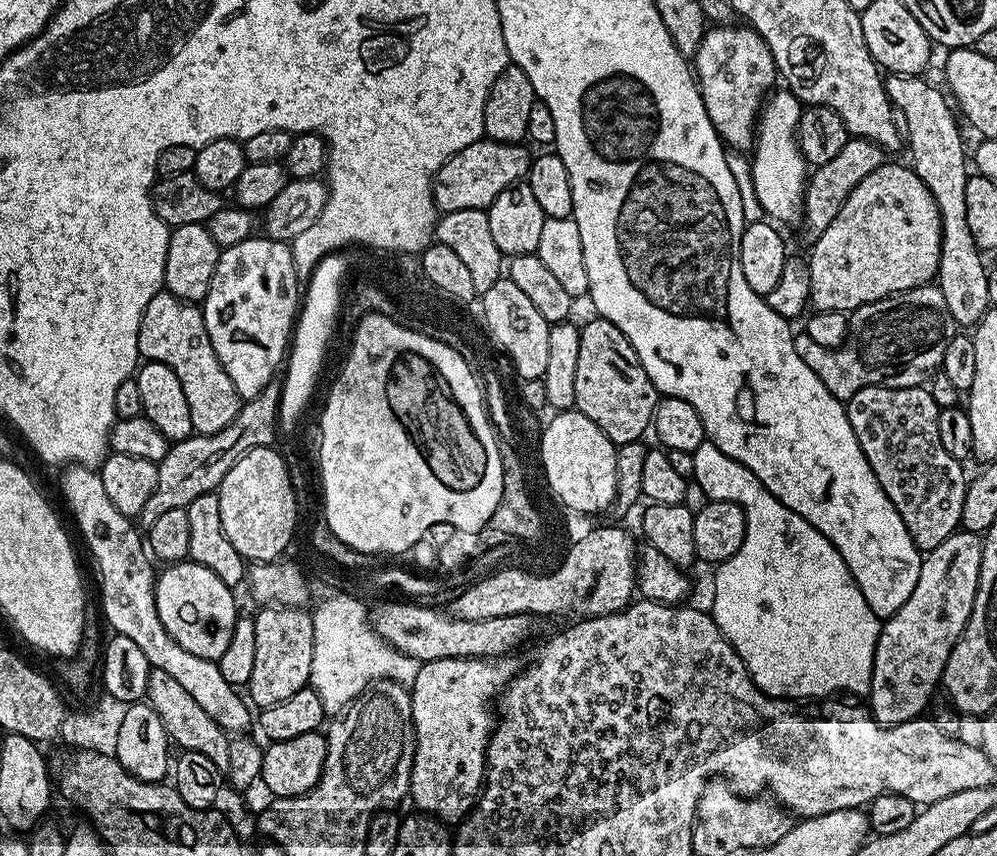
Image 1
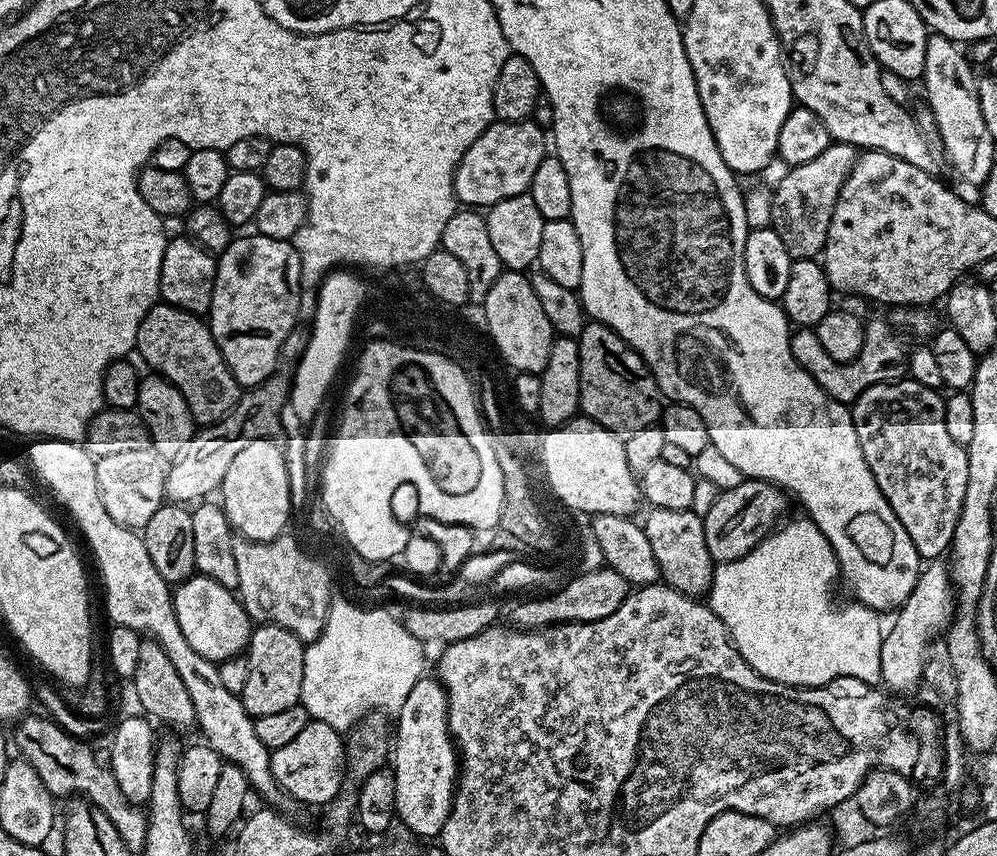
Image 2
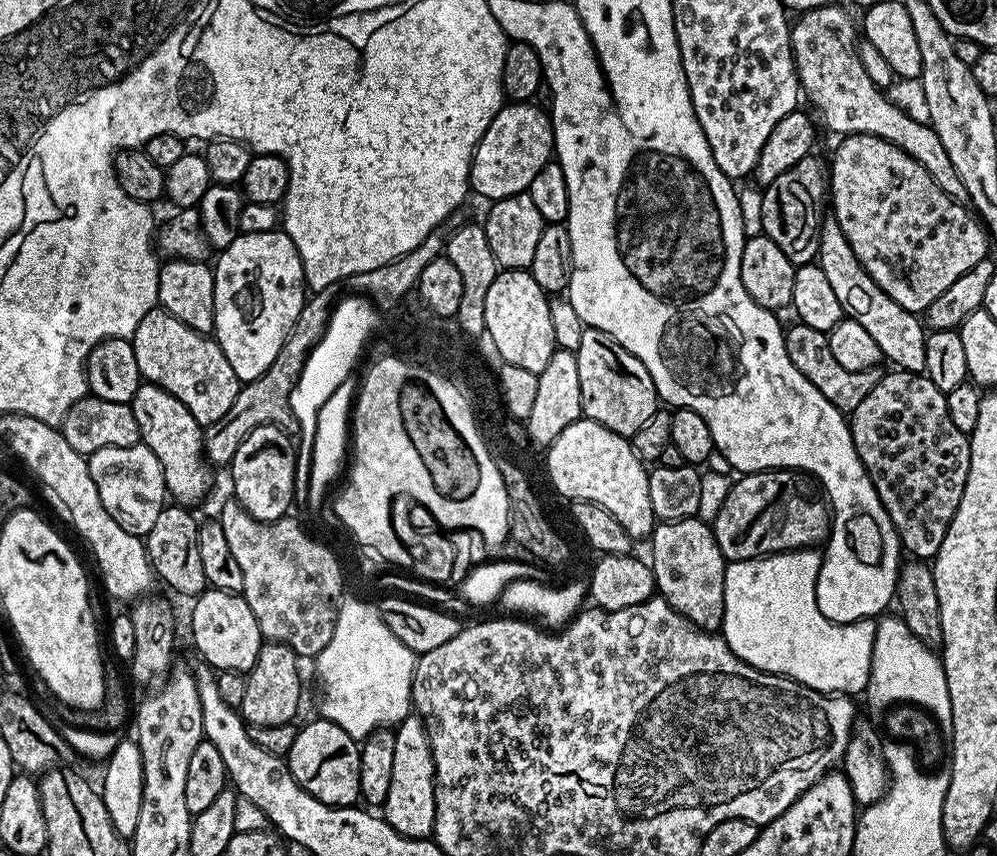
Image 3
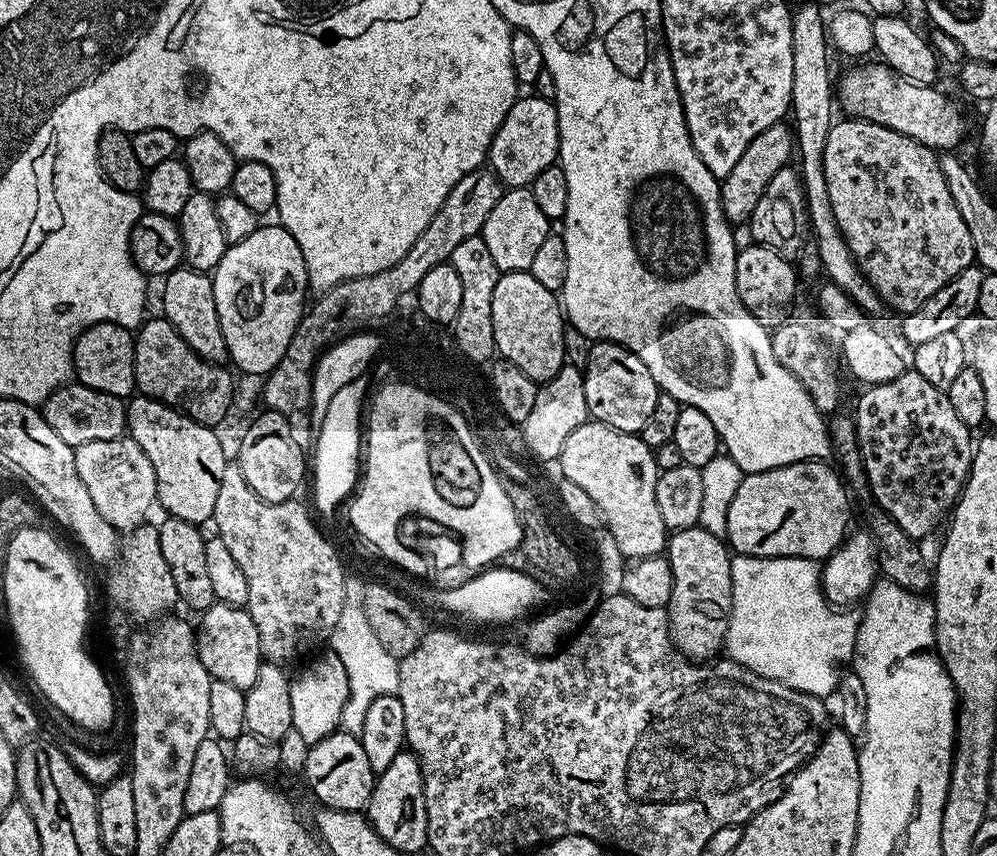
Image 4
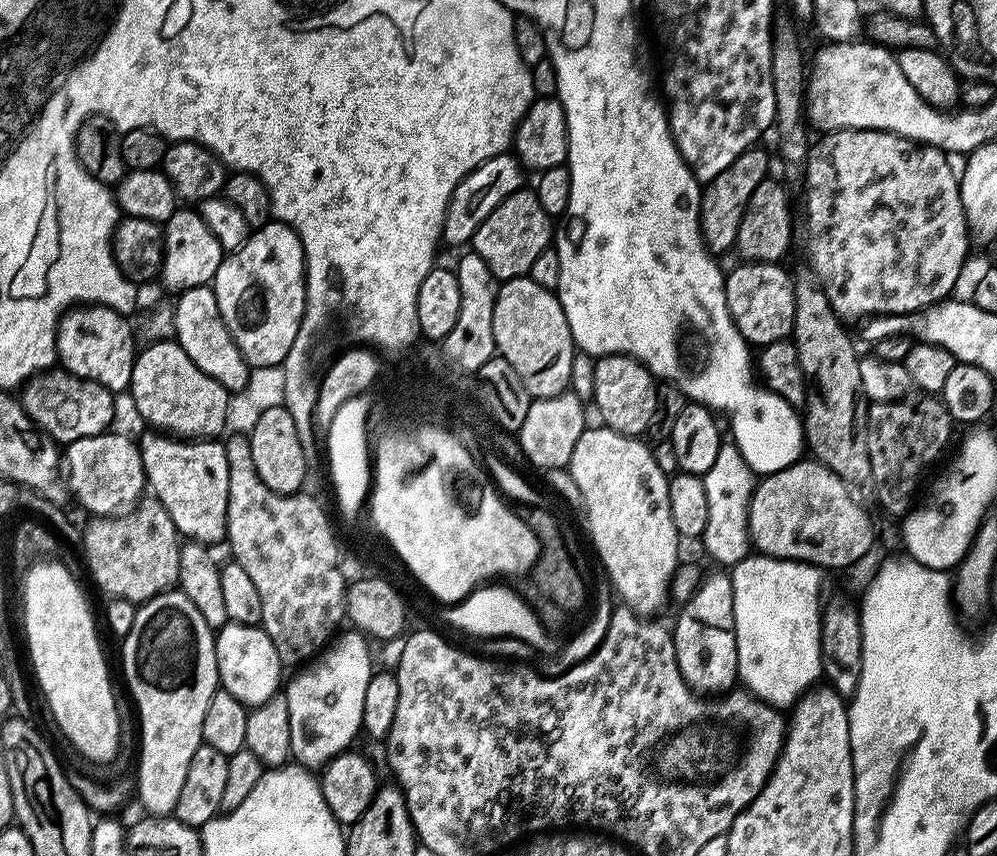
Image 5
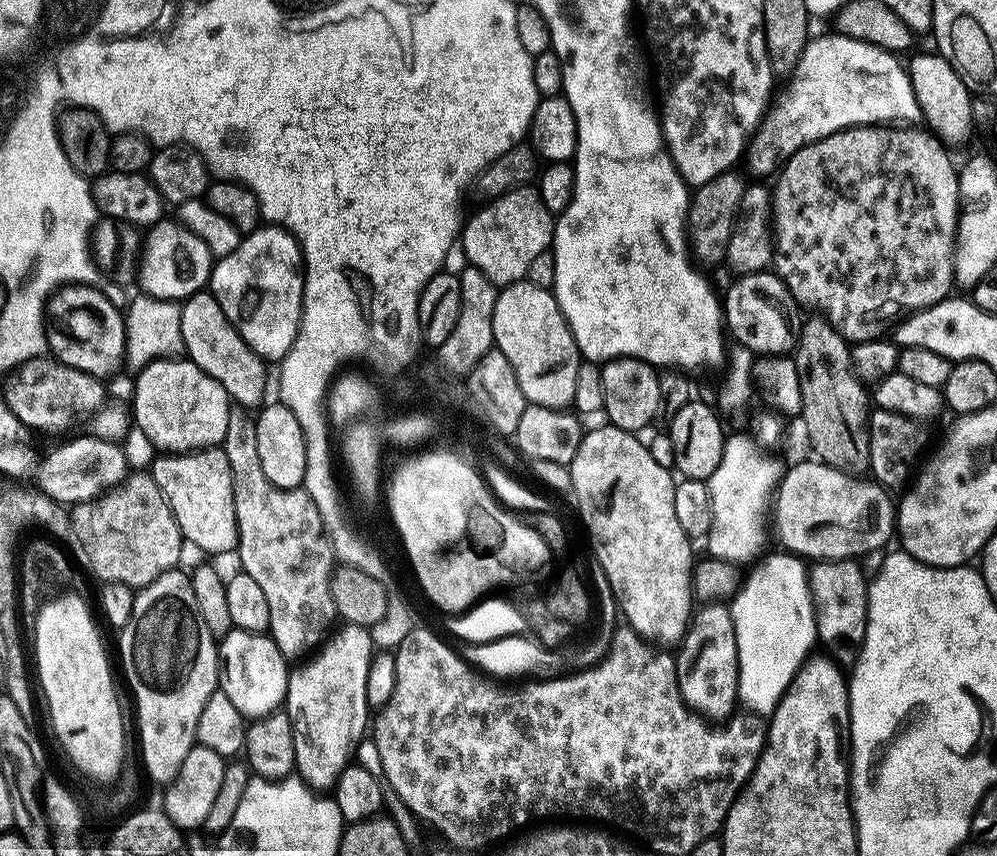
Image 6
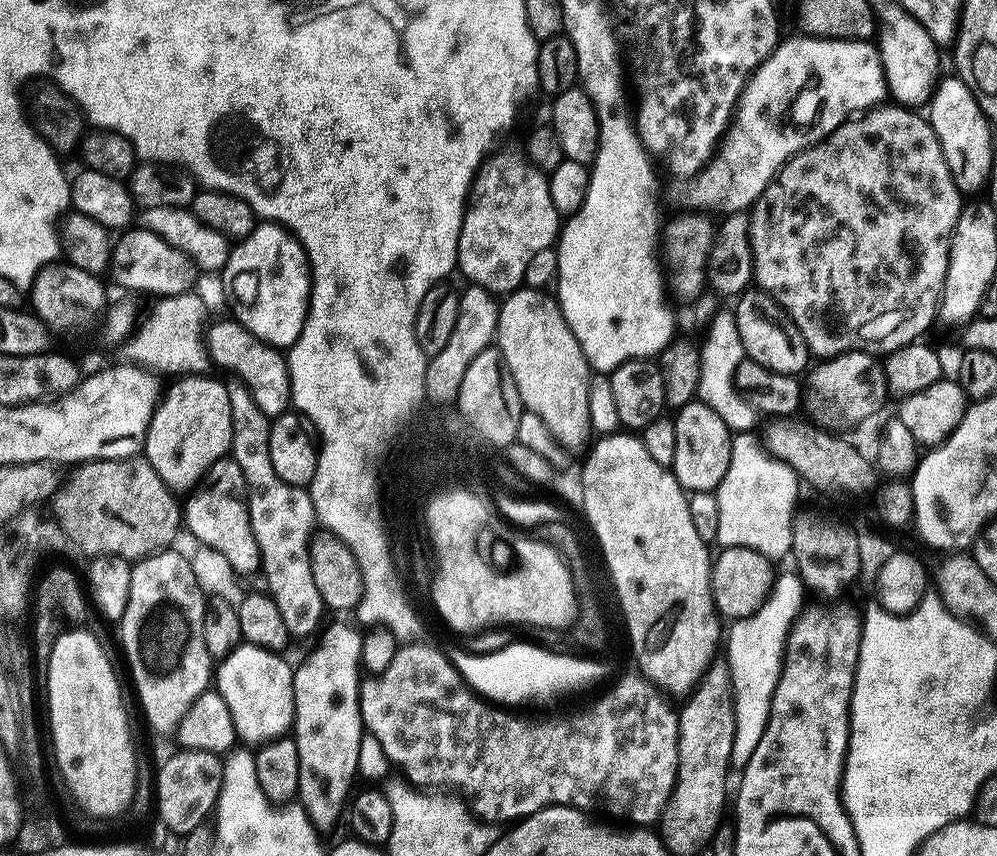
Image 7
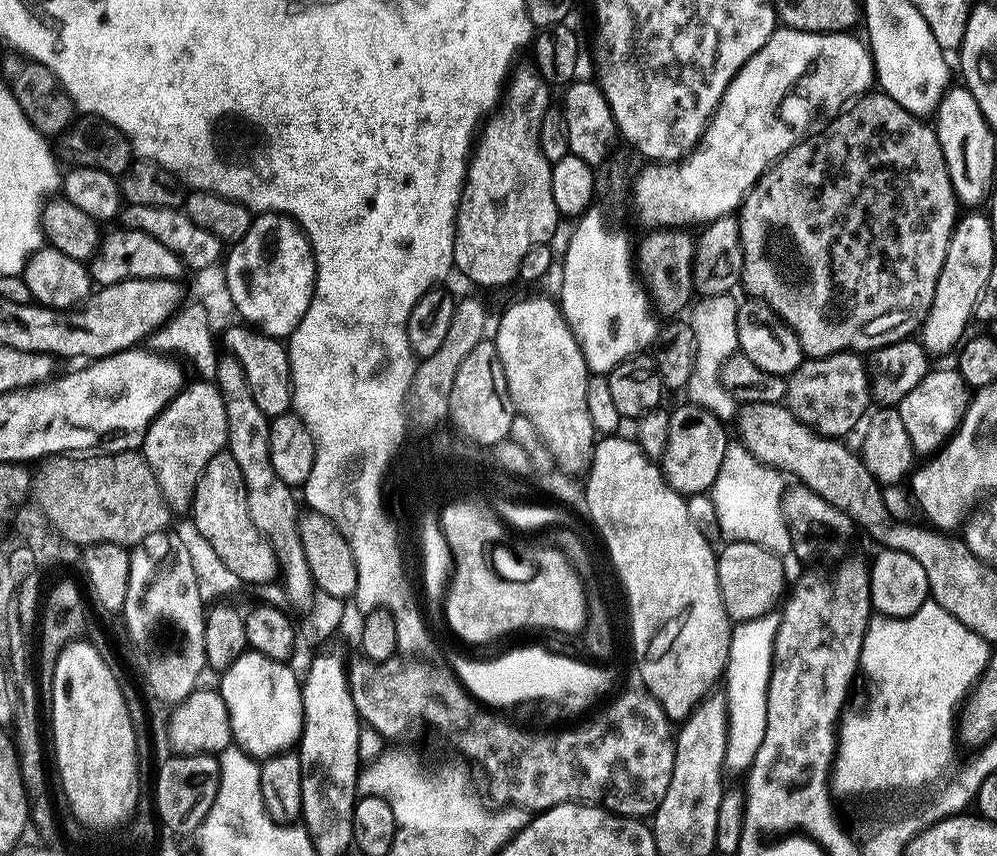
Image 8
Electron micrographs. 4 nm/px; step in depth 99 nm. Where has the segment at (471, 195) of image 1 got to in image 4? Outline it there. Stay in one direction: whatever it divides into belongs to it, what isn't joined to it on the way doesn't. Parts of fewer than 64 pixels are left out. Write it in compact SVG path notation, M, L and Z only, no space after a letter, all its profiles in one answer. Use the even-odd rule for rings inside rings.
M535 94L521 95L510 106L510 114L502 118L502 126L492 139L487 163L505 189L527 188L542 174L553 167L560 155L560 131L555 103Z

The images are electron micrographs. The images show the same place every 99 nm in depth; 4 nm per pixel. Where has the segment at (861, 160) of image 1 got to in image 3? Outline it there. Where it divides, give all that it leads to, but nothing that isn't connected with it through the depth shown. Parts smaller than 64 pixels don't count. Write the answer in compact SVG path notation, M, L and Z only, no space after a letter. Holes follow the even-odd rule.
M817 155L802 158L798 166L790 166L786 174L778 174L774 182L763 189L763 235L778 242L782 254L794 265L810 264L817 259L819 250L821 214L816 213L820 204L820 183L825 183L826 168L820 165Z

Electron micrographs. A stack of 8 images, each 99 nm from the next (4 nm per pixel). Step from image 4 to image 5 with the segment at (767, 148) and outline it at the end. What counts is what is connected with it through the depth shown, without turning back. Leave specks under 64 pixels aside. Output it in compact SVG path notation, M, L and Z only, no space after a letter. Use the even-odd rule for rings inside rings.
M760 146L747 148L718 178L707 181L700 193L700 225L704 241L708 243L708 251L721 254L729 248L735 249L738 238L738 226L742 226L742 214L746 214L746 206L750 202L750 194L758 190L762 181L769 179L768 156Z

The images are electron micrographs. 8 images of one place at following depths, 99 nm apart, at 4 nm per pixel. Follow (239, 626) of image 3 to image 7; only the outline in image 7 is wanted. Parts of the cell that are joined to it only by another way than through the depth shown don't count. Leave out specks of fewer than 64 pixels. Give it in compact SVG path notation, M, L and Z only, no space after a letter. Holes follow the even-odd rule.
M244 642L229 656L219 661L214 672L214 688L226 698L230 714L234 718L236 735L248 746L259 746L283 736L293 727L296 707L292 693L293 665L284 661L283 655L267 652Z

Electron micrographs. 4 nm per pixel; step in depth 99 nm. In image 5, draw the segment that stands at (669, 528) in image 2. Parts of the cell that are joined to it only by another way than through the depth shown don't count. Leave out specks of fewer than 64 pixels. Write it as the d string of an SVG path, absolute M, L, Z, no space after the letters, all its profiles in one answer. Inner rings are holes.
M727 571L712 572L701 579L696 593L679 605L676 628L671 629L678 670L697 694L723 694L738 680L738 646L734 622L734 590Z

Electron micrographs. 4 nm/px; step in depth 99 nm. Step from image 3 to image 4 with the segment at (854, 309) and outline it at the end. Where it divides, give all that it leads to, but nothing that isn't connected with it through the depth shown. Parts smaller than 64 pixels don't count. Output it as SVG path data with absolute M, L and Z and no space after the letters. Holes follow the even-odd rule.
M804 4L792 15L791 42L794 50L794 83L791 86L790 114L794 131L794 142L800 164L801 183L804 185L805 205L808 213L810 230L814 243L818 246L821 269L825 277L838 286L867 315L878 313L884 308L884 303L876 292L876 288L865 280L859 264L853 258L848 243L841 234L837 220L834 218L833 207L830 206L829 191L826 190L824 170L824 154L826 138L834 123L832 104L834 108L834 80L830 78L828 52L830 44L827 39L827 29L814 4Z

